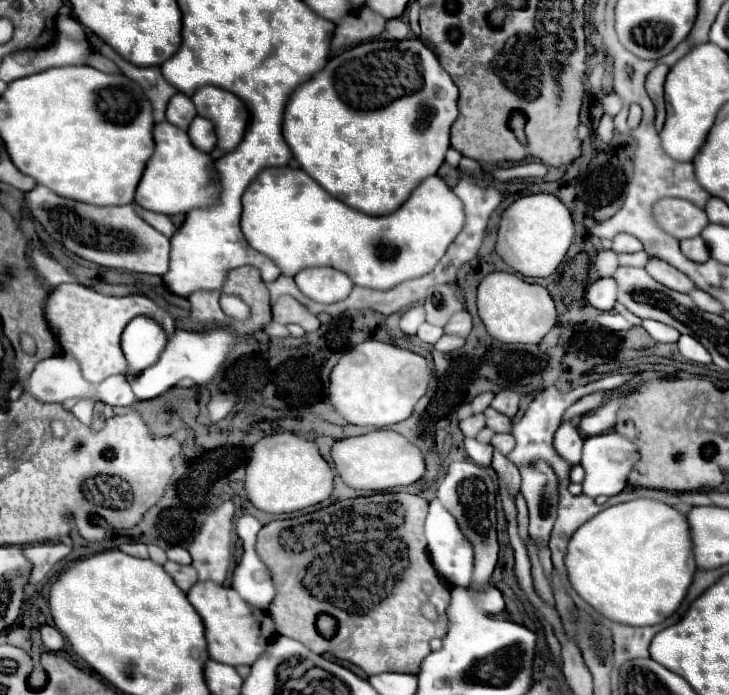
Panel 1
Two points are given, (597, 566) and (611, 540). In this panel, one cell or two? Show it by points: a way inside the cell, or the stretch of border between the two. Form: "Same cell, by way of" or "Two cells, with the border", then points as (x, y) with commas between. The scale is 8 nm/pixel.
Same cell, by way of (614, 557)

